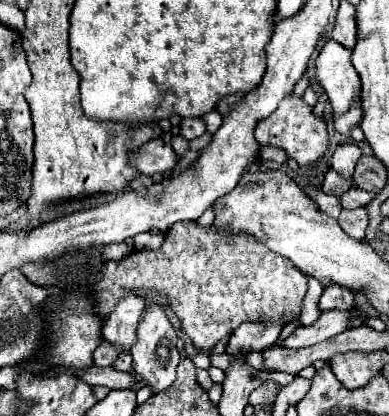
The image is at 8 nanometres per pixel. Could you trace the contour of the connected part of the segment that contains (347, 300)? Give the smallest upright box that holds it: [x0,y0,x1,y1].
[319,284,353,312]

